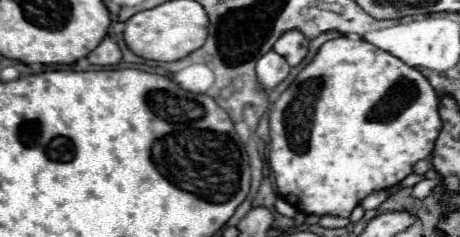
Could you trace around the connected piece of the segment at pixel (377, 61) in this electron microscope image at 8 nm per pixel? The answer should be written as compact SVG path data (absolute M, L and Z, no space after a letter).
M337 37L333 41L327 41L319 53L315 55L315 59L297 75L297 79L285 89L285 93L275 101L271 113L269 113L269 133L271 133L271 145L269 145L269 165L275 173L275 183L277 183L277 191L279 195L291 203L297 211L305 213L305 215L317 215L317 217L349 217L351 211L371 193L387 189L399 181L403 181L407 175L411 175L411 167L421 161L427 159L433 151L433 143L441 131L441 119L437 113L439 107L439 97L435 93L435 89L429 85L429 81L415 69L405 65L403 61L399 61L397 57L393 57L387 51L381 51L373 45L369 45L363 39L351 39L351 37Z

